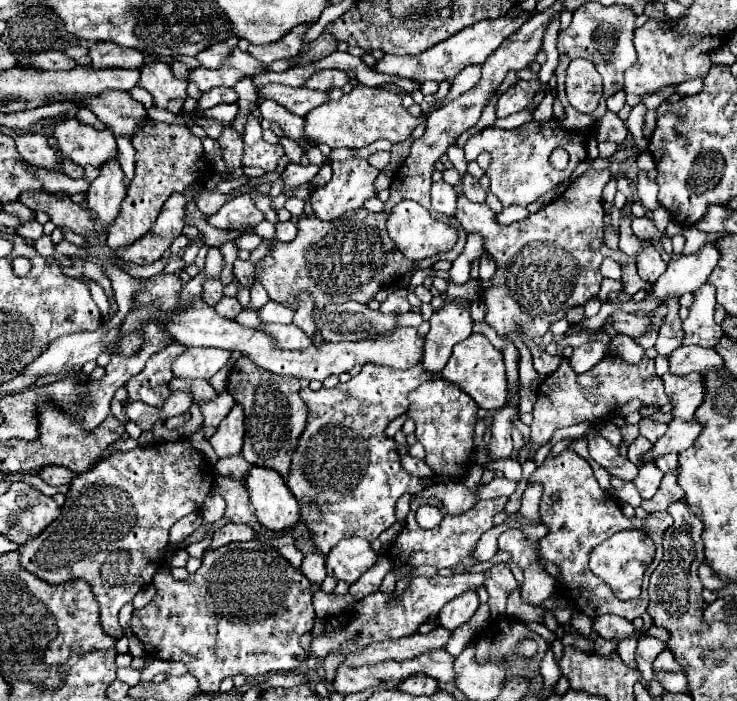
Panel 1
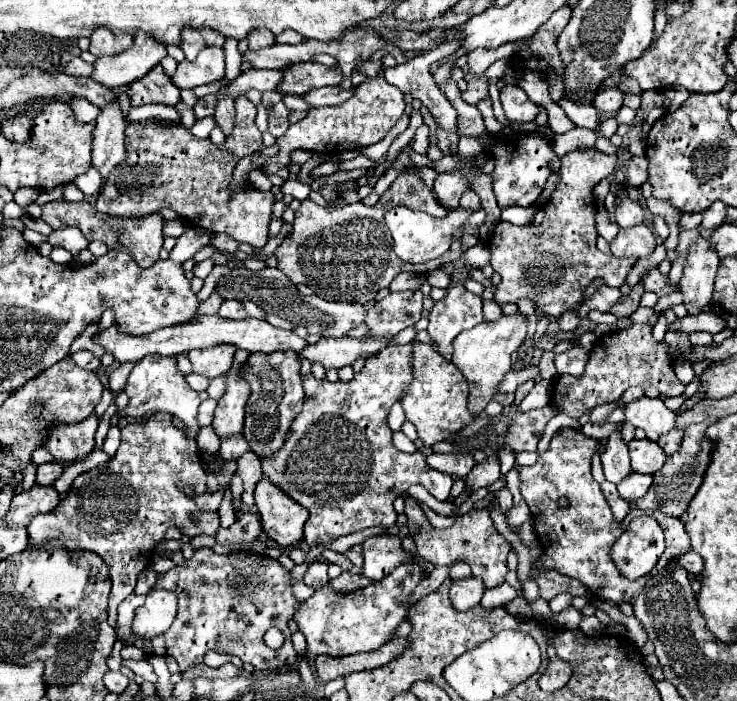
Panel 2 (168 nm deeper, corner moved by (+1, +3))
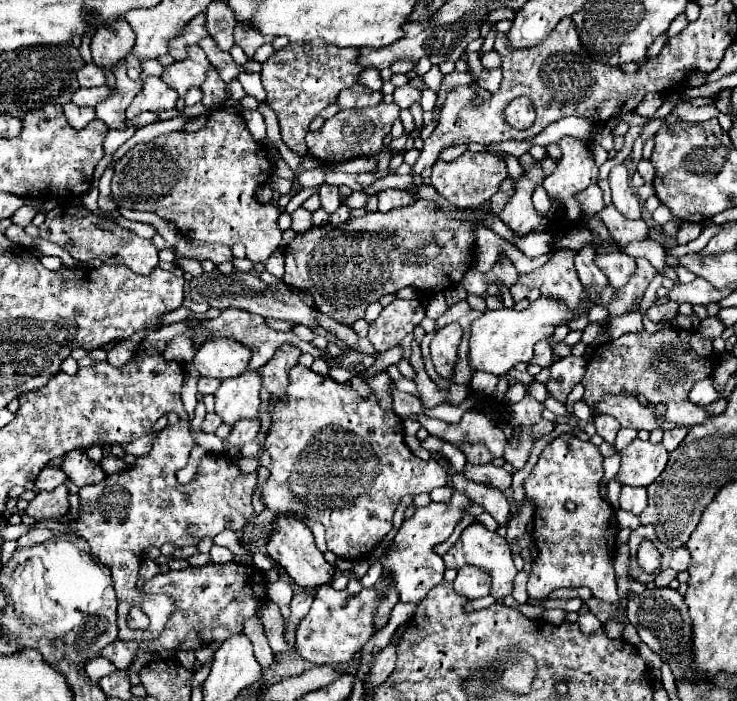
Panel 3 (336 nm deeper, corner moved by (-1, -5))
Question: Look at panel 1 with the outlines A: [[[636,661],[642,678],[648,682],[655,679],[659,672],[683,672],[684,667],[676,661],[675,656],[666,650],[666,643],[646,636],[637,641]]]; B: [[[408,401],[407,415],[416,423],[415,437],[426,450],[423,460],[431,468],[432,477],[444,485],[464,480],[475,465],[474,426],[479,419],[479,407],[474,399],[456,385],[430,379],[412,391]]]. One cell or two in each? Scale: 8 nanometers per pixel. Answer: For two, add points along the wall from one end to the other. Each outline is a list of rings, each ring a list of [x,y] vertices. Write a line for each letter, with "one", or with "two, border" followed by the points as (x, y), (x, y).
A: two, border (665, 650), (661, 651), (653, 659), (651, 669), (654, 674)
B: one

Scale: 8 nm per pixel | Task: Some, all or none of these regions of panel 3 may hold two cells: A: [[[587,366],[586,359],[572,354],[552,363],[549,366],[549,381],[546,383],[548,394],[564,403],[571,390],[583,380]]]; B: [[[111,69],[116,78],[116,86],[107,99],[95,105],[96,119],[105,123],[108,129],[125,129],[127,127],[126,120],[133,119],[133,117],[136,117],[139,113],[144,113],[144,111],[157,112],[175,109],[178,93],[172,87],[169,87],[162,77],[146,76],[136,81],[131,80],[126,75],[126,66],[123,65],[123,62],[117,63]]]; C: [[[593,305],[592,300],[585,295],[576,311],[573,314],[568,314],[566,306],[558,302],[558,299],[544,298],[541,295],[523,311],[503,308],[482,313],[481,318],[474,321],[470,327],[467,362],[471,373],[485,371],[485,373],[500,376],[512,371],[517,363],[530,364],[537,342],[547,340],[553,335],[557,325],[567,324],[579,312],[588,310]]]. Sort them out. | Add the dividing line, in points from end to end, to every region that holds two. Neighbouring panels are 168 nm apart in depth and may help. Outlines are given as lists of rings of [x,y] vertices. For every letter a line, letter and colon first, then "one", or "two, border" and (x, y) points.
A: one
B: two, border (143, 79), (142, 86), (133, 95), (133, 98), (126, 107), (126, 119)
C: one

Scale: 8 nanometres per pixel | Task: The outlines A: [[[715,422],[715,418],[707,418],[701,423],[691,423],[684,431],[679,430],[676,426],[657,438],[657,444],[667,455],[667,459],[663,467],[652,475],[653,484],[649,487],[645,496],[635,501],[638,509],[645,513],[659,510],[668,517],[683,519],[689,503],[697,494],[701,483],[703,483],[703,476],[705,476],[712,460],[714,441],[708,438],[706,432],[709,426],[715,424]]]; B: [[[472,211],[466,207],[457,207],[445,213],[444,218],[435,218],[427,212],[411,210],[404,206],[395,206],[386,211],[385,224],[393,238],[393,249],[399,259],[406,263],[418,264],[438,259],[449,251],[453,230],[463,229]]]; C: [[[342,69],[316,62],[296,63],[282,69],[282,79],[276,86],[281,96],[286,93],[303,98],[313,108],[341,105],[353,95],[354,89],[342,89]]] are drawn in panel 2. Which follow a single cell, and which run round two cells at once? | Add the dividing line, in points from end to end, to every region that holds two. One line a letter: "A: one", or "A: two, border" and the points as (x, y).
A: two, border (683, 431), (677, 449), (667, 456)
B: one
C: two, border (338, 86), (320, 86), (310, 90), (302, 97)

